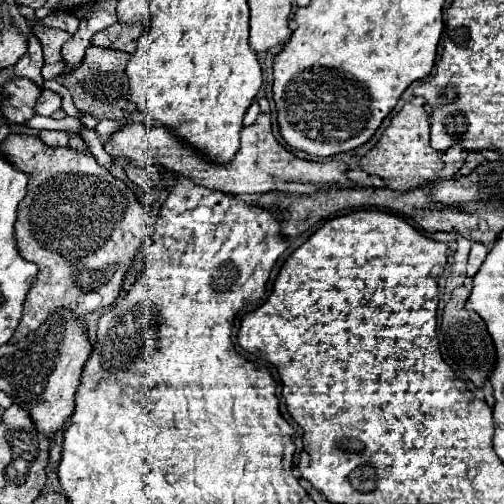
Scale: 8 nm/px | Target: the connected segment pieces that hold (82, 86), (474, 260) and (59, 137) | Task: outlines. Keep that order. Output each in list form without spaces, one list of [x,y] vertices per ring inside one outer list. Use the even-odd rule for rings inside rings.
[[[90,46],[86,50],[82,64],[64,78],[64,86],[72,94],[74,106],[80,112],[94,116],[96,120],[104,120],[104,118],[106,120],[124,120],[126,116],[130,116],[136,110],[136,106],[128,100],[130,88],[128,88],[128,76],[124,72],[128,58],[130,58],[130,54],[126,54],[126,52]]]
[[[476,242],[476,244],[472,246],[470,258],[468,258],[468,270],[466,270],[466,276],[468,276],[468,278],[474,278],[474,276],[476,276],[476,272],[478,272],[478,268],[482,266],[486,254],[488,254],[488,248],[486,248],[484,244],[478,244],[478,242]]]
[[[42,130],[42,132],[38,132],[38,136],[40,136],[40,140],[44,142],[44,144],[48,144],[48,146],[54,146],[54,148],[66,148],[68,146],[68,134],[64,134],[64,132],[56,132],[56,130]]]

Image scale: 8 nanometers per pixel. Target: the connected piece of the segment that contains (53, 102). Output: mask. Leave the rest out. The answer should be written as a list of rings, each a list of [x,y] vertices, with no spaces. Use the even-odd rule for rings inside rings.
[[[42,90],[36,106],[34,106],[34,114],[40,116],[52,116],[56,110],[60,110],[60,96],[52,90]]]

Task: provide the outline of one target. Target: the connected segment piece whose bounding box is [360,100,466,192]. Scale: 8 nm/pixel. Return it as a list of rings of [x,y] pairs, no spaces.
[[[408,102],[384,130],[378,144],[360,160],[360,168],[384,180],[390,190],[408,192],[412,188],[428,186],[436,180],[450,180],[464,166],[466,152],[462,146],[452,146],[446,152],[436,152],[430,146],[430,122],[422,102]]]

